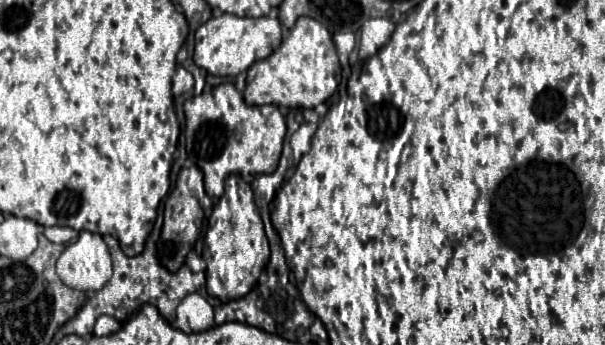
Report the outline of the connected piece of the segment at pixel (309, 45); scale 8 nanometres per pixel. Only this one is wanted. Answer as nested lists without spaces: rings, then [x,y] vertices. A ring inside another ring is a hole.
[[[298,17],[296,25],[280,47],[270,57],[256,61],[248,69],[244,101],[248,105],[274,103],[284,107],[316,107],[336,91],[338,67],[340,61],[330,31],[312,17]]]

